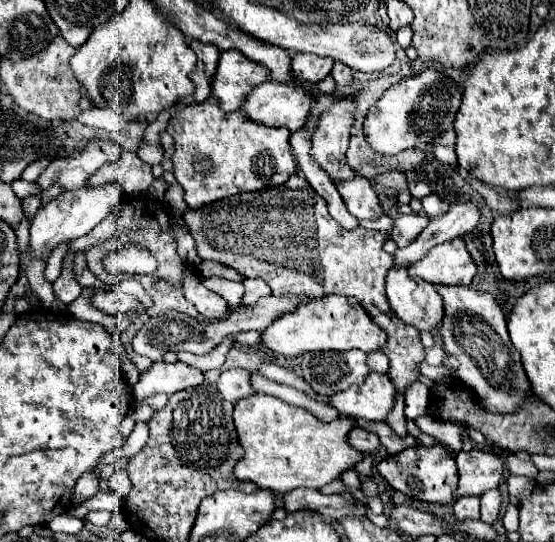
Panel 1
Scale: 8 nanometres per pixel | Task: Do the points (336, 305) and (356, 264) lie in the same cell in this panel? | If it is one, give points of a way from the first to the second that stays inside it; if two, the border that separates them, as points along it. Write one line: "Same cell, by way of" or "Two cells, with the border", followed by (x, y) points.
Two cells, with the border (310, 301), (316, 301), (316, 299), (329, 297), (330, 295), (356, 298), (373, 321)

